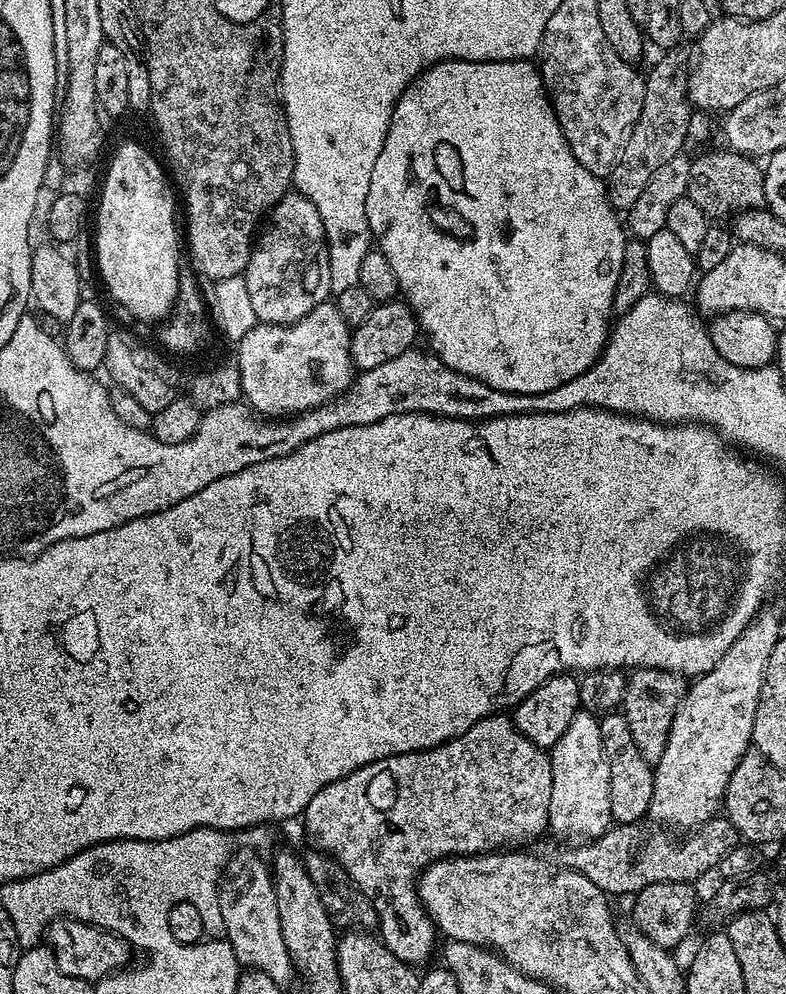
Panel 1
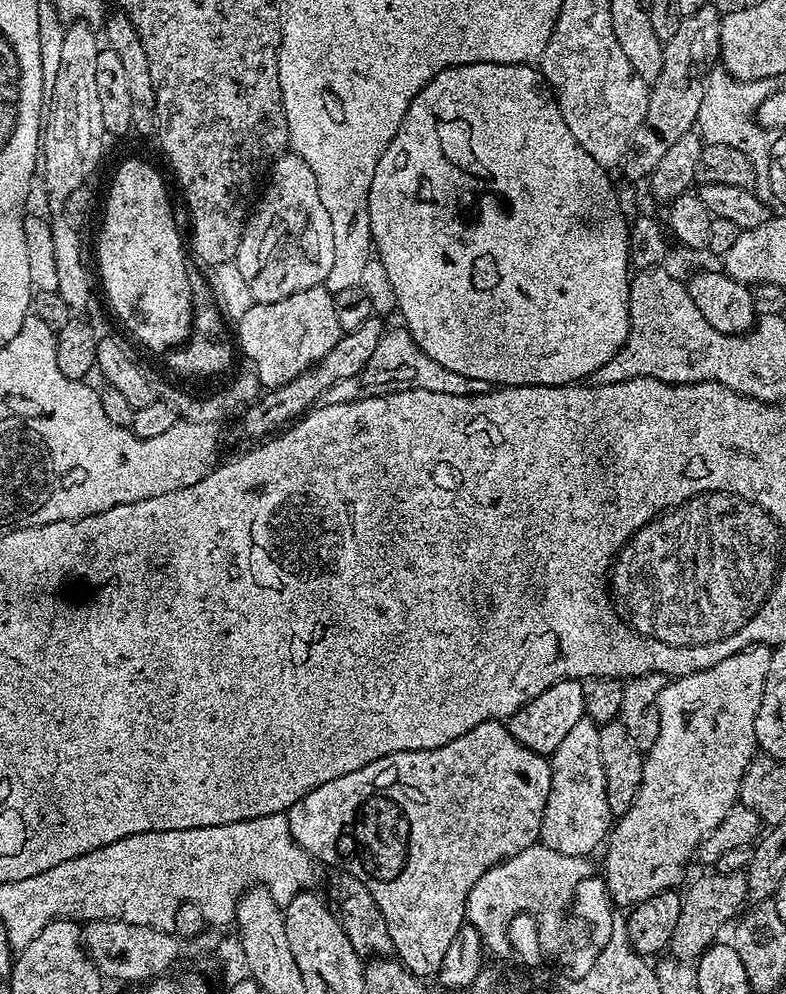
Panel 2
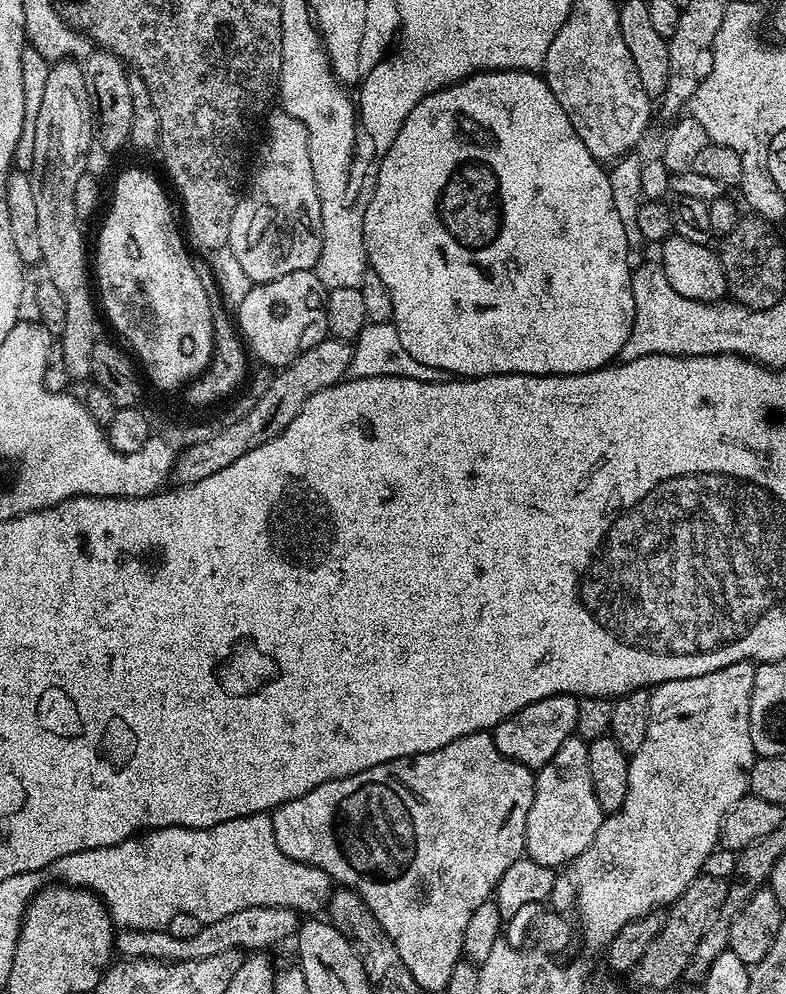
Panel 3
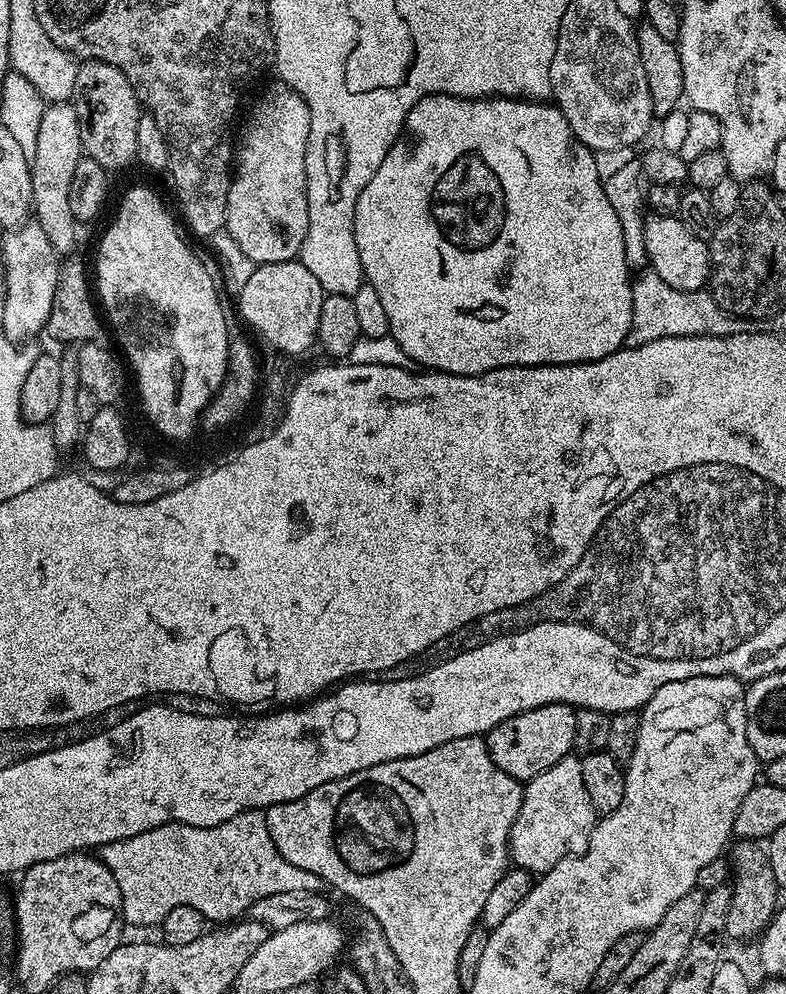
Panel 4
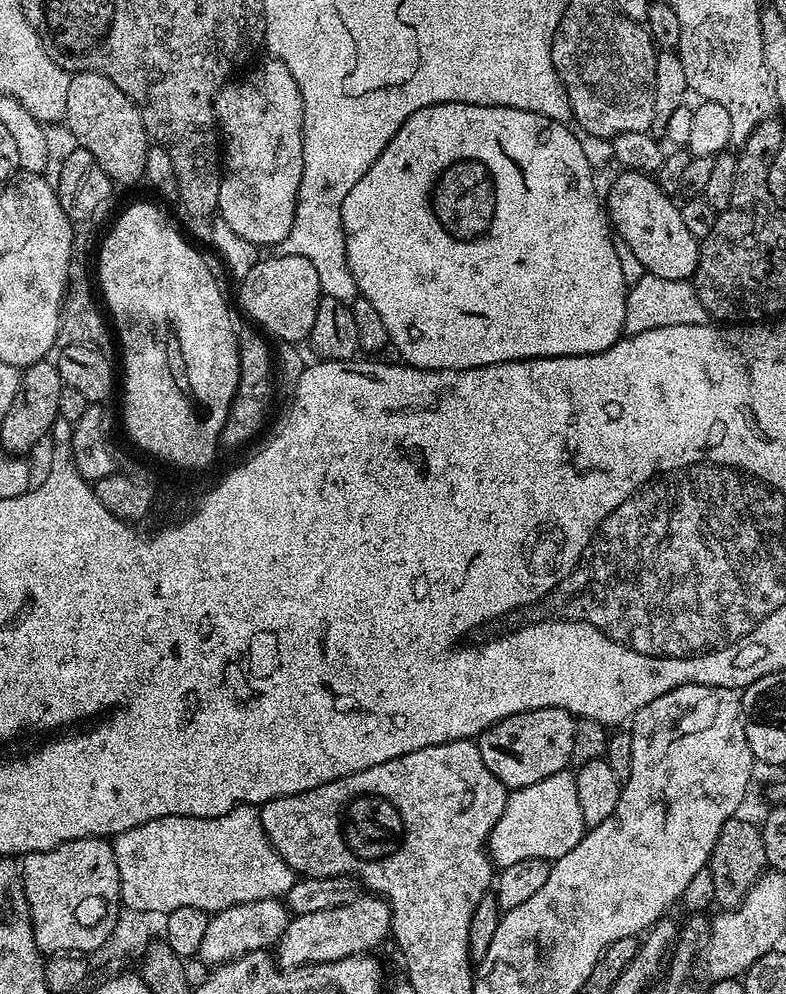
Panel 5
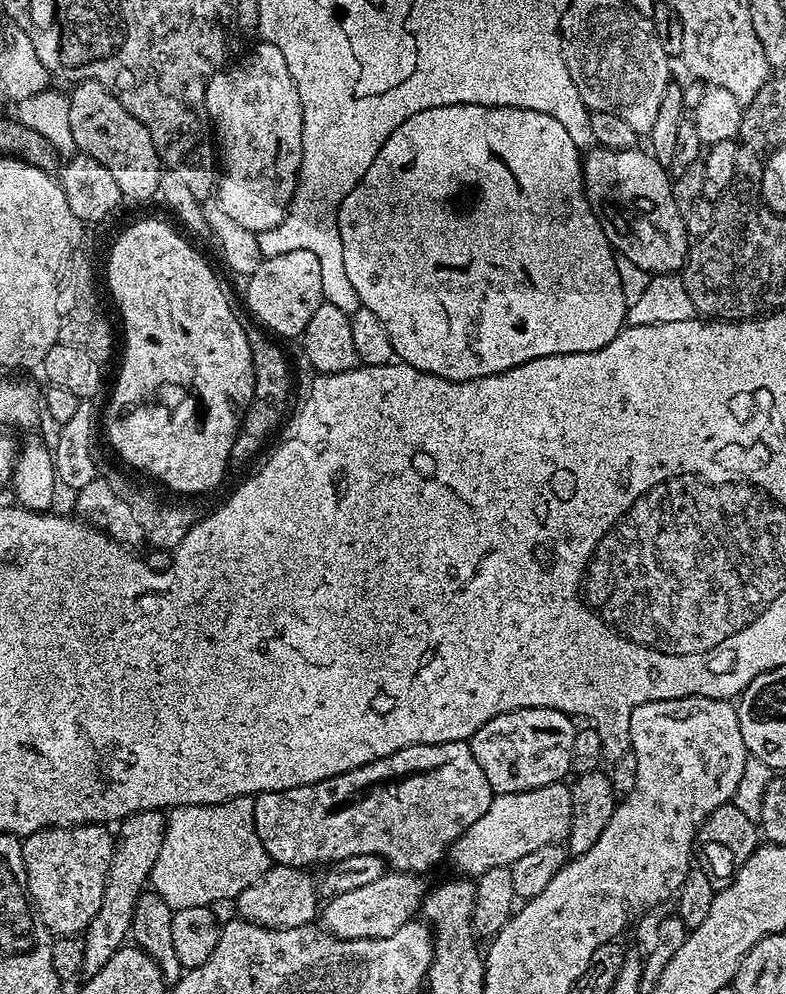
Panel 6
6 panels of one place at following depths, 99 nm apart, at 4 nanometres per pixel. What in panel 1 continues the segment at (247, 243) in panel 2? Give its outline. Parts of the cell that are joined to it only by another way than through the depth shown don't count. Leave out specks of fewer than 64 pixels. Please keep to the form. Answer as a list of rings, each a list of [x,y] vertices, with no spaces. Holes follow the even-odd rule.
[[[290,190],[272,207],[262,231],[255,237],[243,278],[246,282],[246,290],[250,294],[250,303],[254,306],[254,314],[257,321],[262,324],[293,324],[306,314],[310,314],[314,306],[329,299],[328,240],[324,237],[322,218],[318,218],[318,210],[314,202],[301,196],[299,192]]]

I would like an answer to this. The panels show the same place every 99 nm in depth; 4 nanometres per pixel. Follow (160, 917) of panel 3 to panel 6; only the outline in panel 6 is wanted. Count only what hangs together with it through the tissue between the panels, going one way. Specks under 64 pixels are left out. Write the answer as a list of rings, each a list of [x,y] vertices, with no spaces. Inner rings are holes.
[[[239,796],[221,804],[185,804],[183,808],[174,808],[167,813],[162,850],[158,853],[158,862],[154,862],[150,888],[173,910],[207,908],[216,906],[219,900],[235,901],[236,895],[246,890],[250,882],[258,882],[258,878],[266,874],[268,867],[270,867],[268,855],[254,826],[253,797]]]

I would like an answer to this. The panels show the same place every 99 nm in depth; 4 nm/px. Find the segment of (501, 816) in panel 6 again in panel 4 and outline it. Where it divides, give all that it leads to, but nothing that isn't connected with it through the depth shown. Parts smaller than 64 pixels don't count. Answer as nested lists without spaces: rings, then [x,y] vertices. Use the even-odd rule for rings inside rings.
[[[569,754],[554,762],[550,770],[538,774],[524,784],[524,801],[510,830],[508,850],[517,868],[533,874],[549,872],[562,858],[580,856],[588,848],[598,813],[590,806],[586,786],[582,782],[582,759]]]

